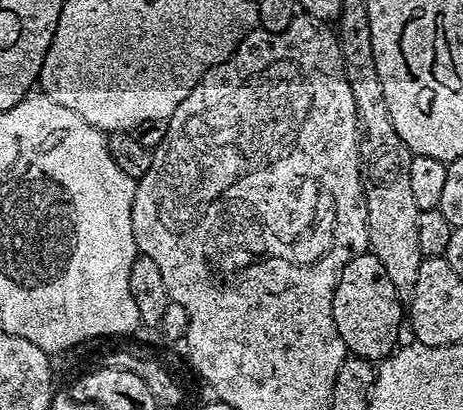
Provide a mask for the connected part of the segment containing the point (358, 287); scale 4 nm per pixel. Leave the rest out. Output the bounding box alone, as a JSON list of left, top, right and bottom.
[332,253,404,361]

